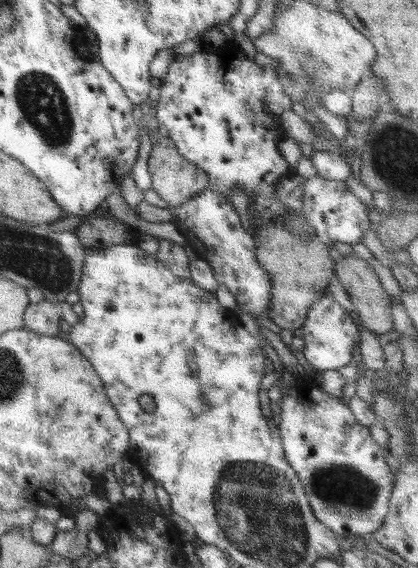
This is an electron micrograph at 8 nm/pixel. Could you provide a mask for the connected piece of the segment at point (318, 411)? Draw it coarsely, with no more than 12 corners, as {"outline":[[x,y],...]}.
{"outline":[[282,383],[279,434],[314,516],[338,536],[388,514],[386,449],[343,401]]}

